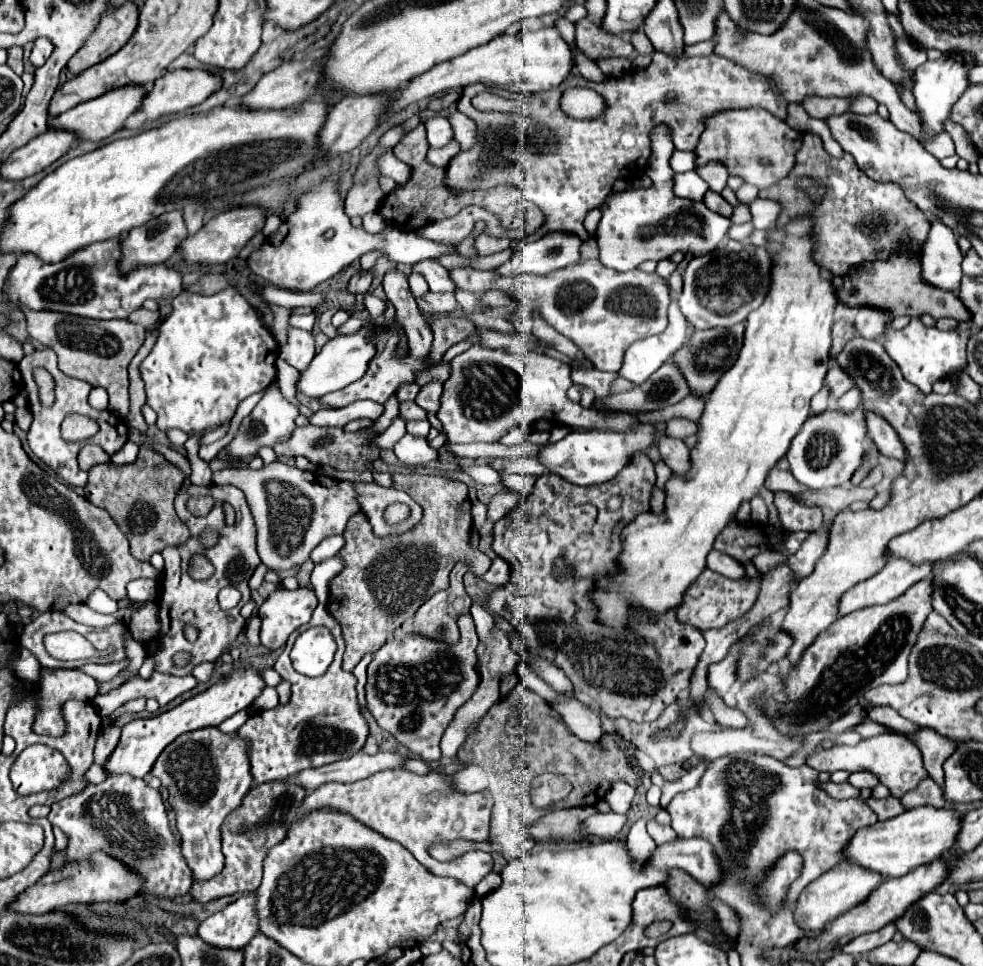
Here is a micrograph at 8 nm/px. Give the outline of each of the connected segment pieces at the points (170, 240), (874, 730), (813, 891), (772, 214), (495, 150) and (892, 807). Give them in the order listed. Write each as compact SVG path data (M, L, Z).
M180 210L174 212L166 212L160 218L150 220L146 226L138 226L134 230L130 230L130 234L126 238L120 240L120 272L132 272L134 268L140 266L154 266L154 264L162 264L166 262L178 248L180 240L186 238L186 224L182 218Z
M872 720L864 722L864 724L858 726L856 730L858 730L858 734L860 734L862 738L870 738L870 736L878 736L878 734L896 734L896 730L892 730L892 728L884 726L884 724L872 722Z
M840 864L828 872L824 872L822 876L818 876L814 882L810 882L800 898L796 900L796 908L794 908L794 920L798 920L800 928L806 930L822 930L822 926L834 918L838 918L840 914L848 912L850 908L854 908L856 904L860 904L862 900L868 898L868 894L880 884L880 874L860 868L860 866L852 866L852 864Z
M758 198L758 200L750 202L748 206L752 210L752 222L758 230L774 226L778 212L782 212L782 208L778 208L778 204L774 200L764 200L764 198Z
M654 52L648 68L632 68L622 78L606 78L606 82L598 84L582 76L582 86L606 94L606 112L596 120L574 120L566 116L558 106L558 98L566 88L566 84L562 84L554 88L554 110L546 112L546 124L530 120L528 116L524 118L522 114L478 112L470 102L478 92L492 92L504 98L510 98L510 92L484 84L466 86L458 100L458 110L476 122L476 144L470 150L460 150L446 168L446 184L450 184L454 192L516 186L526 194L526 200L544 212L544 232L566 228L584 240L582 260L599 258L596 237L588 235L584 228L586 214L604 204L604 198L612 192L618 178L634 176L634 168L638 168L638 172L640 168L644 170L650 156L648 132L658 120L672 128L676 150L694 150L700 132L706 128L706 118L718 112L760 106L784 120L788 104L772 80L716 54L672 60L662 52Z
M890 796L890 798L884 798L884 800L876 800L876 798L868 798L864 800L878 816L878 820L888 820L888 818L894 818L898 814L904 812L900 800L896 796Z

